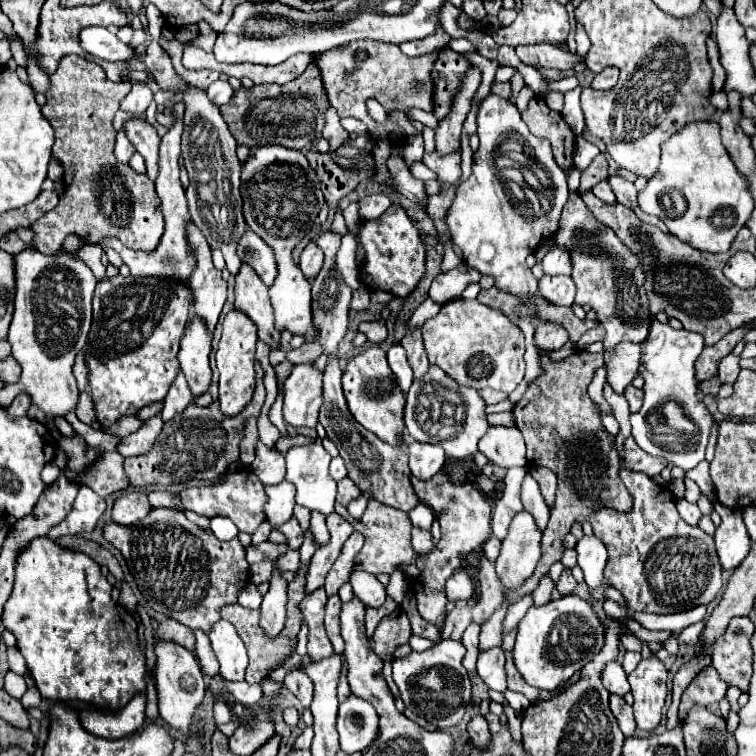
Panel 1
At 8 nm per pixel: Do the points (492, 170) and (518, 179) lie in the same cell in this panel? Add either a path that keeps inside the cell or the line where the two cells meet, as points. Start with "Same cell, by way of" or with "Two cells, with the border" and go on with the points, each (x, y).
Same cell, by way of (505, 172)

